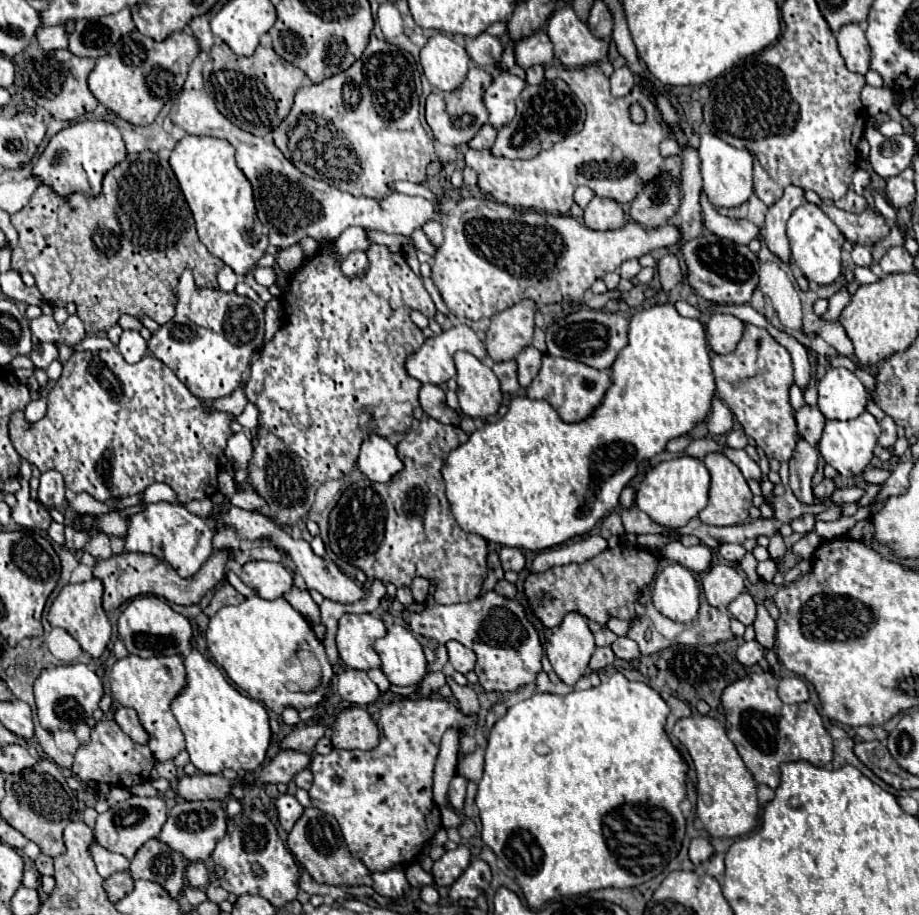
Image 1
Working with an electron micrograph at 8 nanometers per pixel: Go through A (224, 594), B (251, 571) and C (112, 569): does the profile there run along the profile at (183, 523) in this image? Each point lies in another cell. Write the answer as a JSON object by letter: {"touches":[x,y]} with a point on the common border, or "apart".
{"A":"apart","B":"apart","C":{"touches":[168,563]}}

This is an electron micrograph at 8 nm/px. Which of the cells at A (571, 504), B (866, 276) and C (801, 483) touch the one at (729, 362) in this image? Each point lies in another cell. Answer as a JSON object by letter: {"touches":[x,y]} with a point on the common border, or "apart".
{"A":{"touches":[713,374]},"B":"apart","C":{"touches":[794,448]}}

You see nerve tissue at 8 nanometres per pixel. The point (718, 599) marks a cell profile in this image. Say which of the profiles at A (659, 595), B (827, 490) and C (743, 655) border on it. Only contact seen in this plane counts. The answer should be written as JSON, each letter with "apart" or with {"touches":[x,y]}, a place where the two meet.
{"A":{"touches":[700,588]},"B":"apart","C":"apart"}

